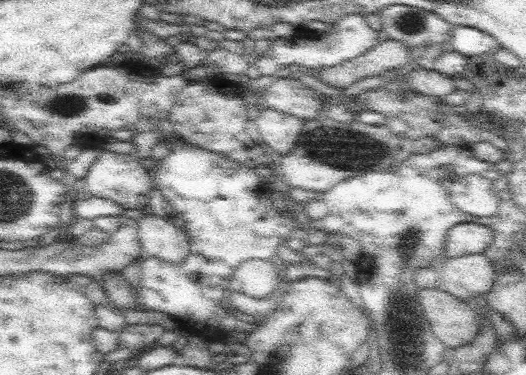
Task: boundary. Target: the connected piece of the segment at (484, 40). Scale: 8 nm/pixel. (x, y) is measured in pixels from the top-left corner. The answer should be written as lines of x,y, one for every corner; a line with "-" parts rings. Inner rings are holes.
459,26
452,30
450,46
467,58
487,53
495,54
501,45
493,35
470,26

